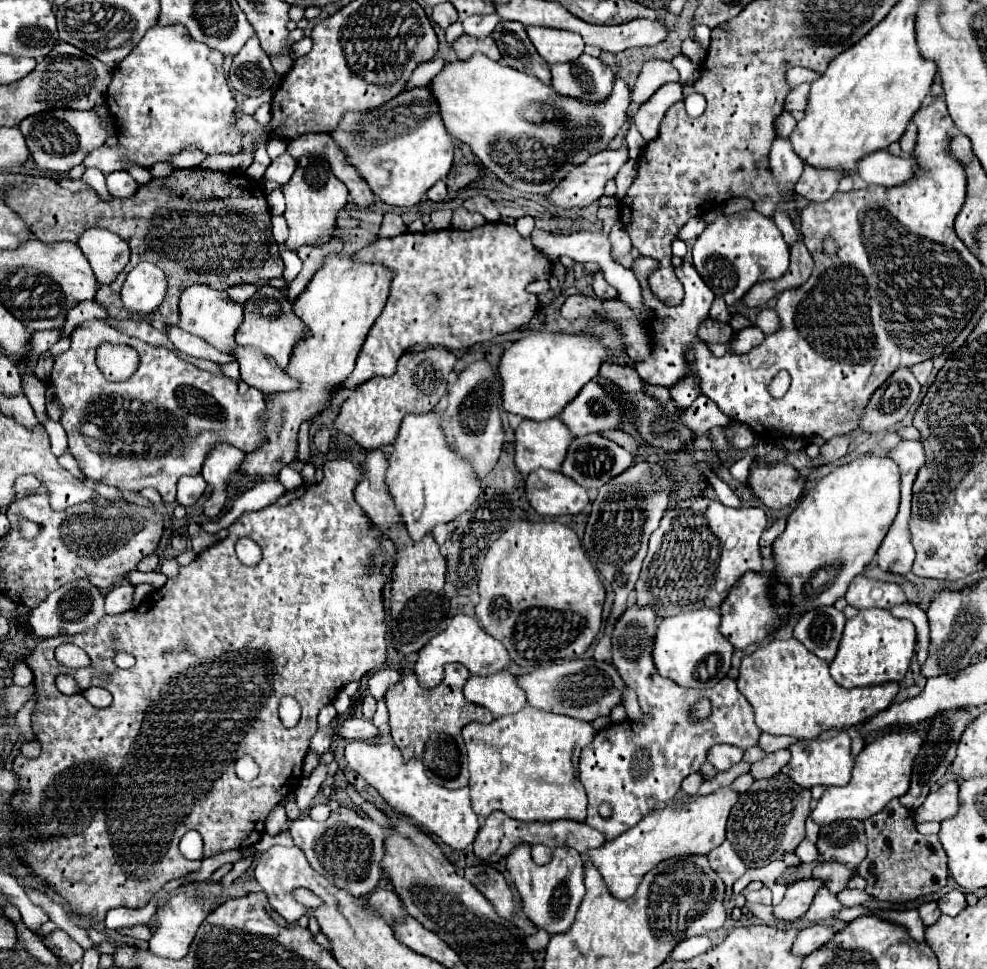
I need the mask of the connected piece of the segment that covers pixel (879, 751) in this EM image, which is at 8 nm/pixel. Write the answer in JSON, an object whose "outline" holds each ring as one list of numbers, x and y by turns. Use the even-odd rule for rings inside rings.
{"outline":[[892,731,886,733,872,743,868,743,862,753,856,757,856,765,852,771,852,779,844,787,826,787,824,795,820,797,818,805,812,809,810,817,816,825,826,825,840,819,868,819,880,813,890,799,902,797,908,791,910,775,912,775,912,761,924,741,924,733,916,731]]}

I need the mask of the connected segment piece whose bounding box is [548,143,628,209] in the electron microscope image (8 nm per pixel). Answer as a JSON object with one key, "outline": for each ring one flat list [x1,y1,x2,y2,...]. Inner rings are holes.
{"outline":[[628,145,602,151,590,157,582,165,576,165,560,185,548,195,548,199,564,209,586,207,604,195,604,185,616,177,622,165,628,161]]}

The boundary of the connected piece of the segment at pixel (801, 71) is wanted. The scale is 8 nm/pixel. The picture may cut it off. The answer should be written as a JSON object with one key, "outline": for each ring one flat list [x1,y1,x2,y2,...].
{"outline":[[792,67,786,73,786,83,790,85,790,89,796,89,802,83,814,83,818,77,820,77,820,73,816,73,816,71,810,71,810,69,804,69,804,67]]}

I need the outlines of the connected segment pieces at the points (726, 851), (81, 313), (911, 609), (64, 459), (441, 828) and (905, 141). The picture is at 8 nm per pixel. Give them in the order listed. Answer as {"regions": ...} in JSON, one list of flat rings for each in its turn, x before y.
{"regions":[[[724,841,720,847,712,849,708,853,708,859,710,859,712,869,722,877,722,881,726,883,728,889,732,889,732,883,736,879,740,879,746,871,742,859,738,857,738,853,734,851,734,847,728,841]],[[96,300,83,301,68,311,64,322,64,327,62,327,62,331,60,331,60,335,62,335,62,337,70,337,70,333,74,331,76,325,81,324,85,321,94,320,94,317,90,317,90,315,84,311,84,303,96,303,96,305,98,305]],[[908,604,896,605,890,609,892,615,897,618,911,620,917,632,918,650,917,660,920,665,926,661,929,646,929,625,925,612,920,608]],[[66,451,64,455,60,455,58,457,58,461,60,461,60,465,64,467,64,469,68,469,74,477,78,477,78,479,84,479,84,475,80,473,80,469,78,469,78,463,76,463,76,459]],[[350,741,344,749,344,755,346,755,348,767,354,769,358,775,362,775,396,813,416,821,426,831,438,835,452,849,466,849,472,845,480,829,480,821,472,809,468,787,446,789,432,783,426,777,422,761,410,759,408,763,404,763,394,743,370,745,366,741]],[[910,123,910,125,906,127,906,133,900,137,900,147,902,147,902,153,904,153,904,155,910,155,910,153,912,153,914,141,916,141,916,125]]]}

